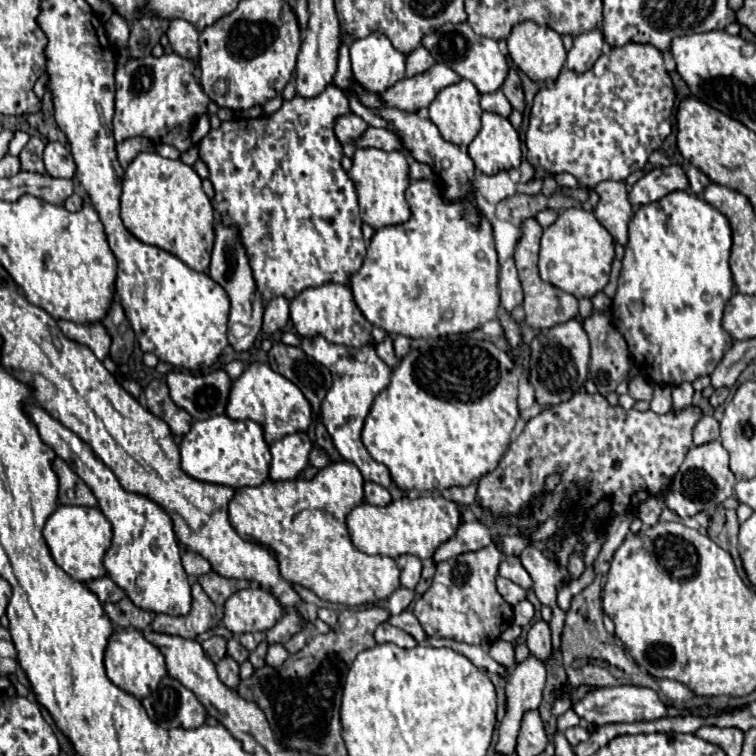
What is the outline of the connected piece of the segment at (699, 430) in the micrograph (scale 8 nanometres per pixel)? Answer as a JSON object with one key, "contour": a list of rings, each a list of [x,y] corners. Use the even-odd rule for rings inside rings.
{"contour":[[[702,417],[694,431],[692,431],[692,439],[694,439],[694,445],[704,445],[708,441],[714,441],[714,439],[720,439],[720,429],[718,429],[718,421],[714,417]]]}

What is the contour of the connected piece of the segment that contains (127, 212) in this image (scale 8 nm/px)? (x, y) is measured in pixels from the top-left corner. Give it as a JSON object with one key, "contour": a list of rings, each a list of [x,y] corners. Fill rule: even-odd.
{"contour":[[[156,151],[138,153],[124,169],[120,217],[124,227],[142,243],[176,255],[194,271],[208,271],[214,243],[214,207],[202,189],[202,179],[186,163],[166,159]]]}

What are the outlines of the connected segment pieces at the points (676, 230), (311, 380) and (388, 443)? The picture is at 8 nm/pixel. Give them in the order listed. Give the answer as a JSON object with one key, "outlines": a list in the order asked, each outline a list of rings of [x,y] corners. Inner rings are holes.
{"outlines":[[[[674,191],[660,201],[642,205],[628,223],[628,243],[624,247],[618,291],[612,299],[612,317],[616,329],[624,335],[638,371],[658,385],[692,383],[712,375],[724,351],[734,339],[722,327],[722,315],[734,291],[734,279],[728,265],[732,247],[732,229],[728,219],[710,203],[686,191]]],[[[284,343],[272,345],[268,353],[268,365],[276,373],[296,383],[296,387],[300,387],[304,397],[310,401],[312,411],[318,415],[320,403],[332,385],[330,371],[308,357],[300,347],[290,347]]],[[[452,335],[452,337],[440,337],[440,339],[430,339],[426,341],[424,347],[420,349],[412,349],[402,361],[398,367],[394,367],[392,371],[392,377],[390,377],[390,385],[380,391],[370,407],[370,413],[364,421],[364,429],[362,429],[362,443],[364,447],[370,451],[370,455],[388,467],[394,483],[402,489],[402,491],[432,491],[432,489],[438,489],[438,491],[444,491],[448,487],[454,487],[454,485],[470,485],[470,483],[476,483],[482,475],[490,473],[496,469],[498,461],[504,457],[506,449],[508,449],[508,443],[510,443],[510,435],[514,431],[514,425],[520,418],[520,411],[518,408],[518,385],[520,371],[518,367],[514,365],[514,361],[508,357],[506,351],[498,349],[494,343],[490,341],[482,341],[482,339],[474,339],[470,335]]]]}

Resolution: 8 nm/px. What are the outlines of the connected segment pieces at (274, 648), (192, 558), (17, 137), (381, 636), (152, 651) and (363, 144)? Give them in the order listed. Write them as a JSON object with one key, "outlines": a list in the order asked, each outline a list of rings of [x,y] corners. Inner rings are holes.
{"outlines":[[[[270,645],[270,647],[268,647],[266,665],[270,665],[270,667],[280,667],[280,663],[284,663],[284,659],[288,659],[288,651],[284,649],[284,645]]],[[[186,551],[182,555],[182,565],[184,565],[184,571],[190,575],[190,577],[200,577],[200,575],[206,575],[212,567],[208,561],[202,559],[202,555],[194,553],[194,551]]],[[[16,131],[16,133],[14,133],[14,139],[10,141],[10,149],[8,149],[8,153],[10,153],[10,155],[20,155],[20,151],[26,147],[28,141],[30,141],[30,135],[28,135],[28,133],[24,133],[24,131]]],[[[382,623],[378,629],[376,629],[376,633],[374,633],[374,637],[376,637],[376,643],[394,643],[394,645],[398,645],[398,647],[416,647],[418,645],[418,641],[412,637],[412,635],[408,635],[408,633],[404,633],[402,629],[398,629],[398,627],[392,627],[390,623]]],[[[134,627],[112,631],[112,635],[108,639],[106,653],[104,653],[104,665],[106,665],[108,679],[116,687],[124,689],[126,693],[132,693],[136,699],[148,697],[152,693],[152,689],[158,687],[160,679],[166,675],[164,655],[160,653],[160,649],[154,647],[152,643],[148,643],[144,639],[144,635]]],[[[368,127],[366,133],[354,145],[356,145],[356,149],[368,149],[368,147],[376,147],[376,149],[384,149],[384,151],[402,149],[398,137],[390,129],[378,129],[378,127]]]]}

